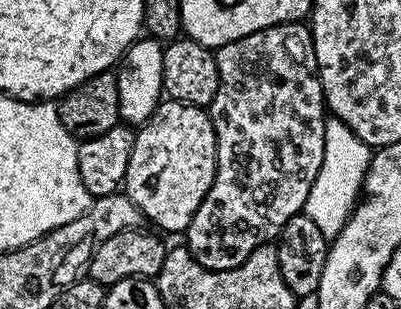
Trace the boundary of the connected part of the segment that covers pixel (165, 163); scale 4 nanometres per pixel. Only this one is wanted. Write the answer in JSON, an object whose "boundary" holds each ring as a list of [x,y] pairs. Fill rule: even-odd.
{"boundary":[[[166,98],[158,103],[153,115],[145,123],[140,124],[135,137],[135,149],[131,149],[131,161],[127,165],[123,191],[131,201],[135,201],[142,216],[148,222],[150,219],[154,223],[152,224],[154,228],[162,227],[157,228],[162,232],[185,233],[188,232],[189,223],[195,217],[203,197],[211,189],[216,168],[217,138],[208,110]]]}

